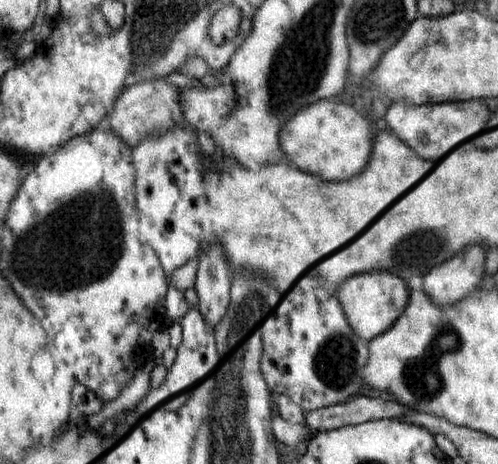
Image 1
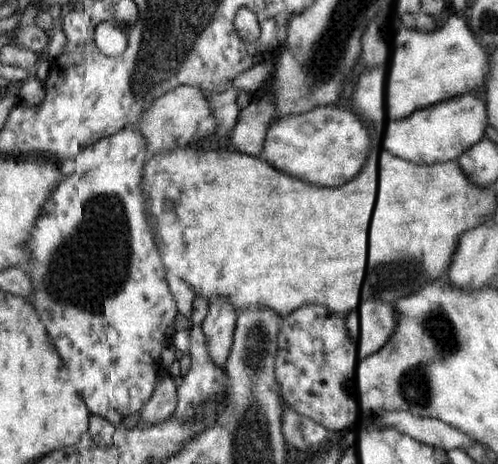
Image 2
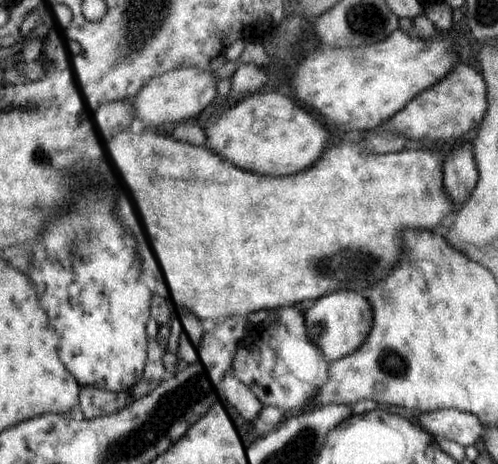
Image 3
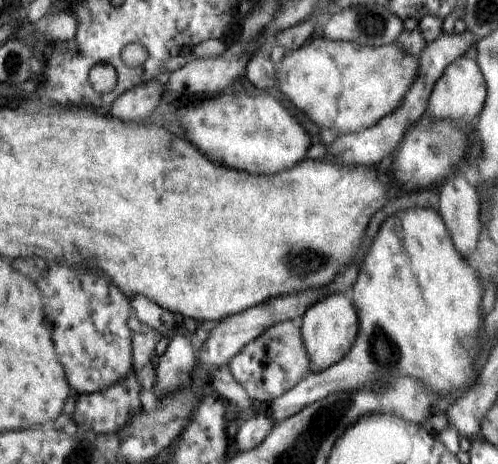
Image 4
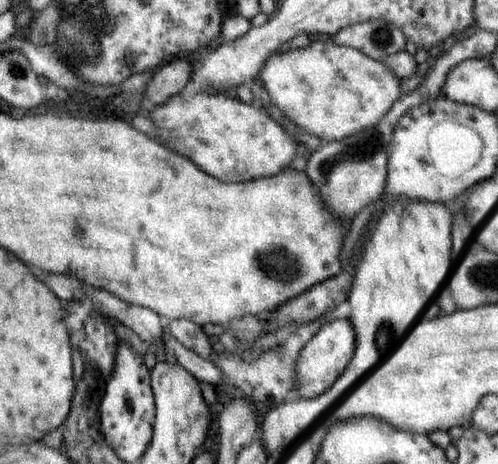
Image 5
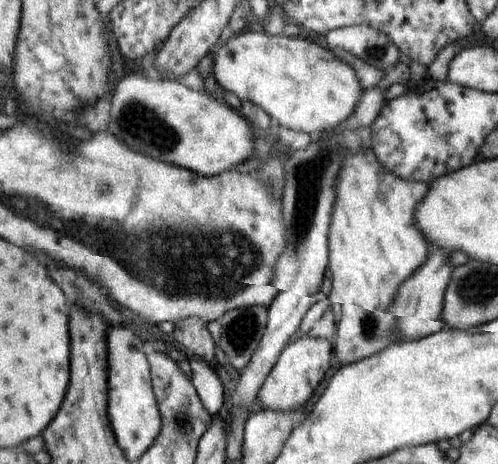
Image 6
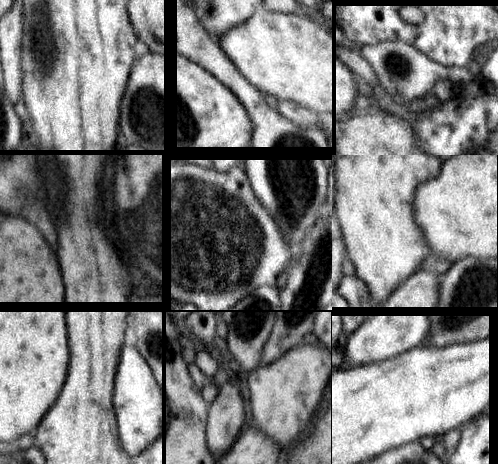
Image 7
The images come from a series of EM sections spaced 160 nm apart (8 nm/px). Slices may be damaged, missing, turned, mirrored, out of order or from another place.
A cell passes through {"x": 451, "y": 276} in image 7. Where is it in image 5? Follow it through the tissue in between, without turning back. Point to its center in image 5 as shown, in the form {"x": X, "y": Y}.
{"x": 483, "y": 277}

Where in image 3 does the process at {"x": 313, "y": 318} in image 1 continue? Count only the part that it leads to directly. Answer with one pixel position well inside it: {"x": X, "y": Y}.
{"x": 278, "y": 361}

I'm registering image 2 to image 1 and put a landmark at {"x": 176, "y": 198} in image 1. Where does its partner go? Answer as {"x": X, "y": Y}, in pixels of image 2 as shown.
{"x": 188, "y": 207}

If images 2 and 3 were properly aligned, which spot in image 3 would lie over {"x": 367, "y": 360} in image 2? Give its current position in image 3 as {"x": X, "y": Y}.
{"x": 362, "y": 350}

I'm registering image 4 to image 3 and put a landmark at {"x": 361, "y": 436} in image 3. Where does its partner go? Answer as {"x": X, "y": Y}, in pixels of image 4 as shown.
{"x": 365, "y": 434}

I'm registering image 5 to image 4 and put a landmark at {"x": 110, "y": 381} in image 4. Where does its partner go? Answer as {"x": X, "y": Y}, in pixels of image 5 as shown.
{"x": 116, "y": 386}

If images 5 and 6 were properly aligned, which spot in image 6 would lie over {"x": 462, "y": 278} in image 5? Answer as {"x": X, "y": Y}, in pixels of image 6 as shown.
{"x": 468, "y": 286}

